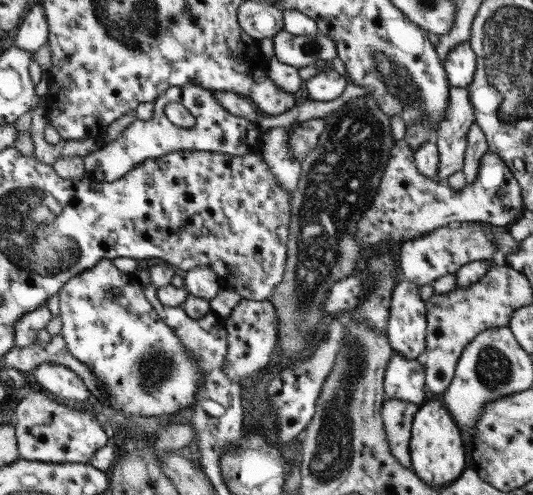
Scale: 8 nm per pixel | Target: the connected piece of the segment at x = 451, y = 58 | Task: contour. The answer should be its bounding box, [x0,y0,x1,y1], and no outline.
[444,42,477,88]

